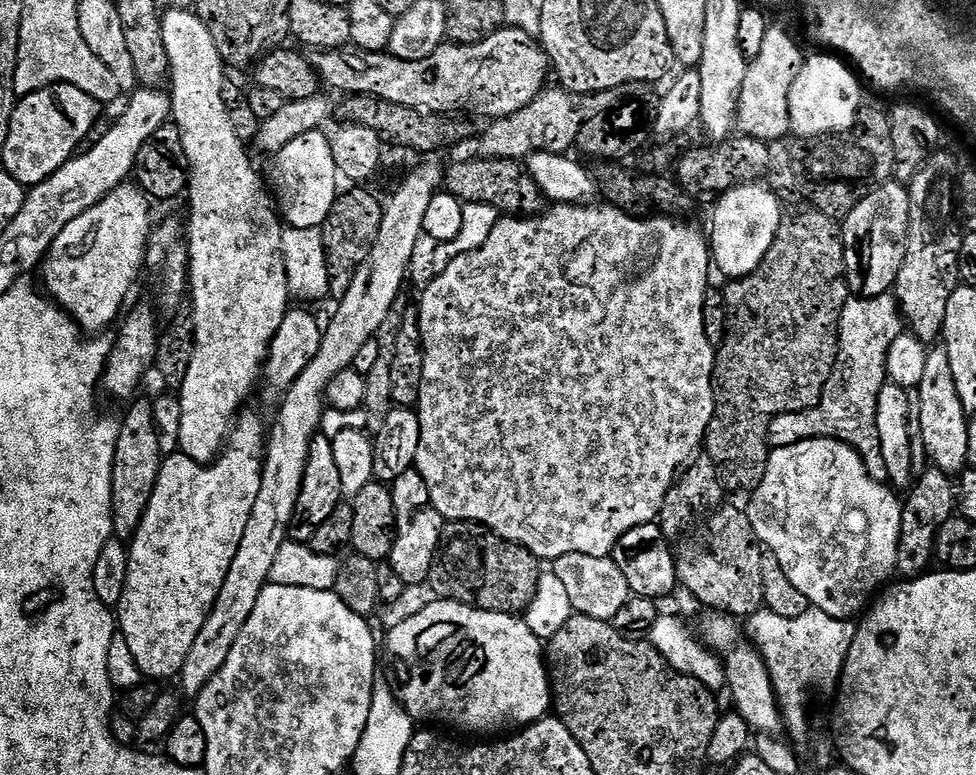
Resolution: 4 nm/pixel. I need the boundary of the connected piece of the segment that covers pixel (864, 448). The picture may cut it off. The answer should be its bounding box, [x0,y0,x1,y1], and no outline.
[768,295,902,482]

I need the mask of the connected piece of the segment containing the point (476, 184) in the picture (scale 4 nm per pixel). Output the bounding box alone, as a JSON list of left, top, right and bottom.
[442,157,546,218]

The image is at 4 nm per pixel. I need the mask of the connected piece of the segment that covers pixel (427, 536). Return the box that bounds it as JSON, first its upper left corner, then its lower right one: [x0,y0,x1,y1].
[390,467,446,586]

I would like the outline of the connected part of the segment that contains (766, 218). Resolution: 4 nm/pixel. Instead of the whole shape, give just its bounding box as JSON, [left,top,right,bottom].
[710,182,782,278]

